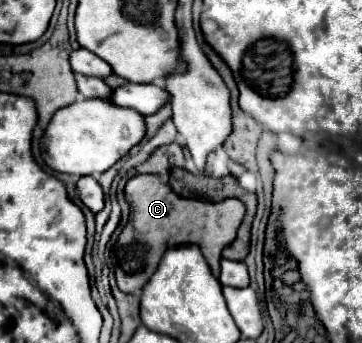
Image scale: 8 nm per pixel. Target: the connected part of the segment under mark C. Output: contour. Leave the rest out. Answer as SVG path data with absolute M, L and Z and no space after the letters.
M155 174L133 176L125 186L125 198L131 206L131 216L113 248L113 254L117 256L115 278L121 292L139 292L157 270L165 250L181 244L197 244L211 266L211 272L219 276L221 252L235 240L237 228L245 216L241 200L227 198L221 202L209 202L199 198L181 198Z

